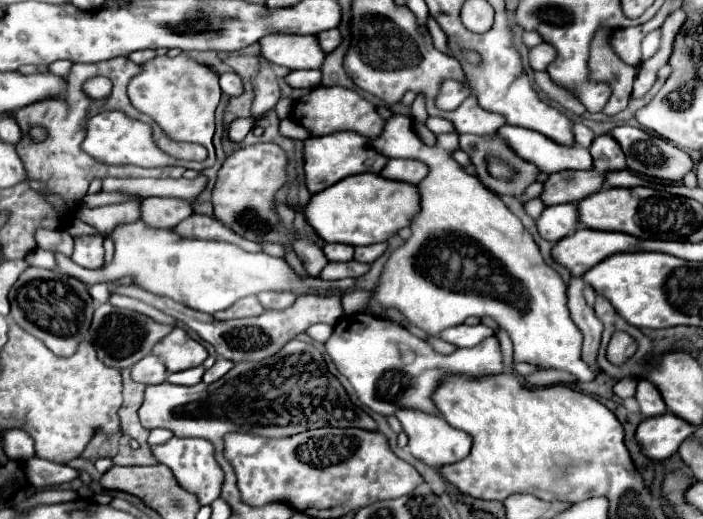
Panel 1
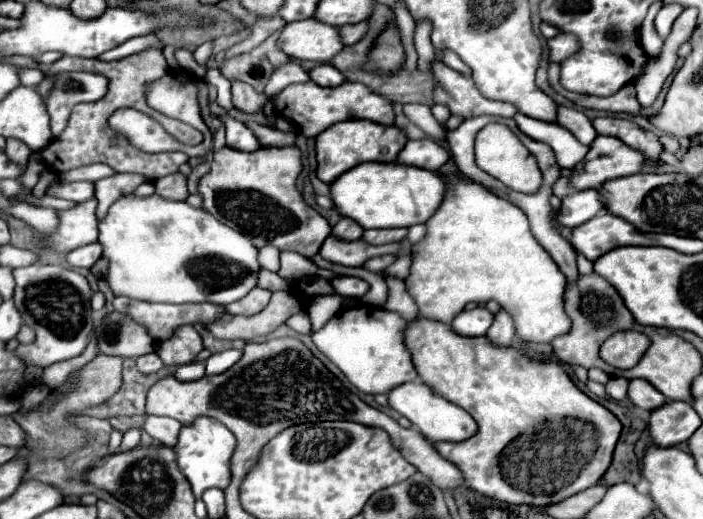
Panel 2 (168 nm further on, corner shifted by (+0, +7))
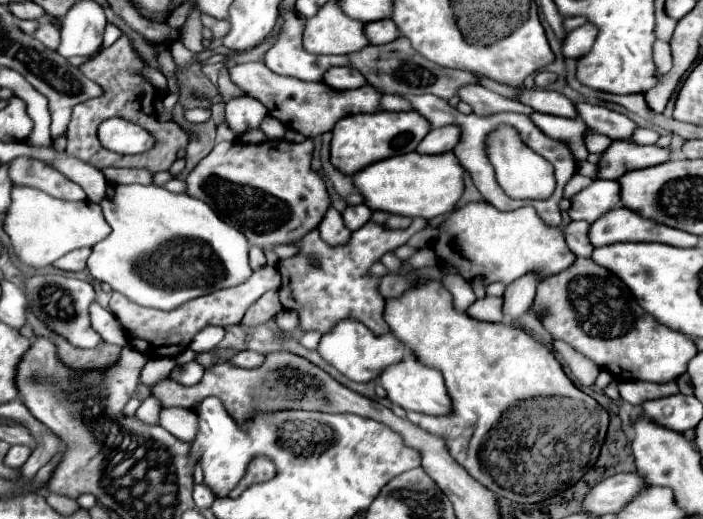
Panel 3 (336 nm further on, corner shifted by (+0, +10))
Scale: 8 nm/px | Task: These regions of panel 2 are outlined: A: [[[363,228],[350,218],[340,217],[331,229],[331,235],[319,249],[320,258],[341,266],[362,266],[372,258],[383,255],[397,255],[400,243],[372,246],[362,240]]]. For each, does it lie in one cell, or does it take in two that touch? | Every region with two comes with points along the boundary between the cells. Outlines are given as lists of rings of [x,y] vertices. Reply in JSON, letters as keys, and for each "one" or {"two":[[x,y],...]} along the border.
{"A":{"two":[[331,235],[346,241],[361,239]]}}

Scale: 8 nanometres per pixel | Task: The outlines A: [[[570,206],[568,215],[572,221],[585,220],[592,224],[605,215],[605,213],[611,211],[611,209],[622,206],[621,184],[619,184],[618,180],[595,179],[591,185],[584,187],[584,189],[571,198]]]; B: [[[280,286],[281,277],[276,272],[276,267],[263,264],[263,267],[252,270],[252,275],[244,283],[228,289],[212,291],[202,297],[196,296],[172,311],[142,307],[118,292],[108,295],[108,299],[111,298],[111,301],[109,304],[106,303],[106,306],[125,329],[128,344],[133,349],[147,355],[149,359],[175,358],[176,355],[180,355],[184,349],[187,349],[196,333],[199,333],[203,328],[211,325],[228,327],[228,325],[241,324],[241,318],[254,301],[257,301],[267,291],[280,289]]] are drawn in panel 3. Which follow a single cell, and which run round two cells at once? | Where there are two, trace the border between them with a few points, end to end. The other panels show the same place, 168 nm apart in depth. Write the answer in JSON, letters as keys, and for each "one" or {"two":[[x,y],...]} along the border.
{"A":"one","B":"one"}

